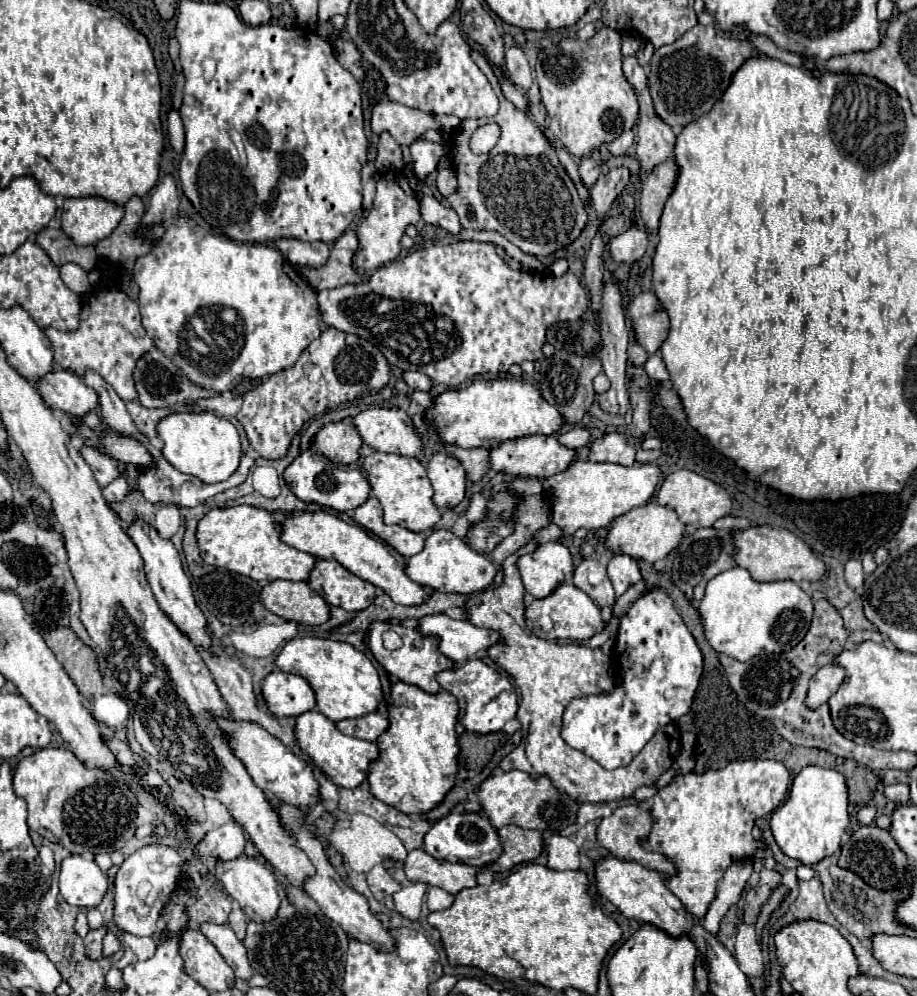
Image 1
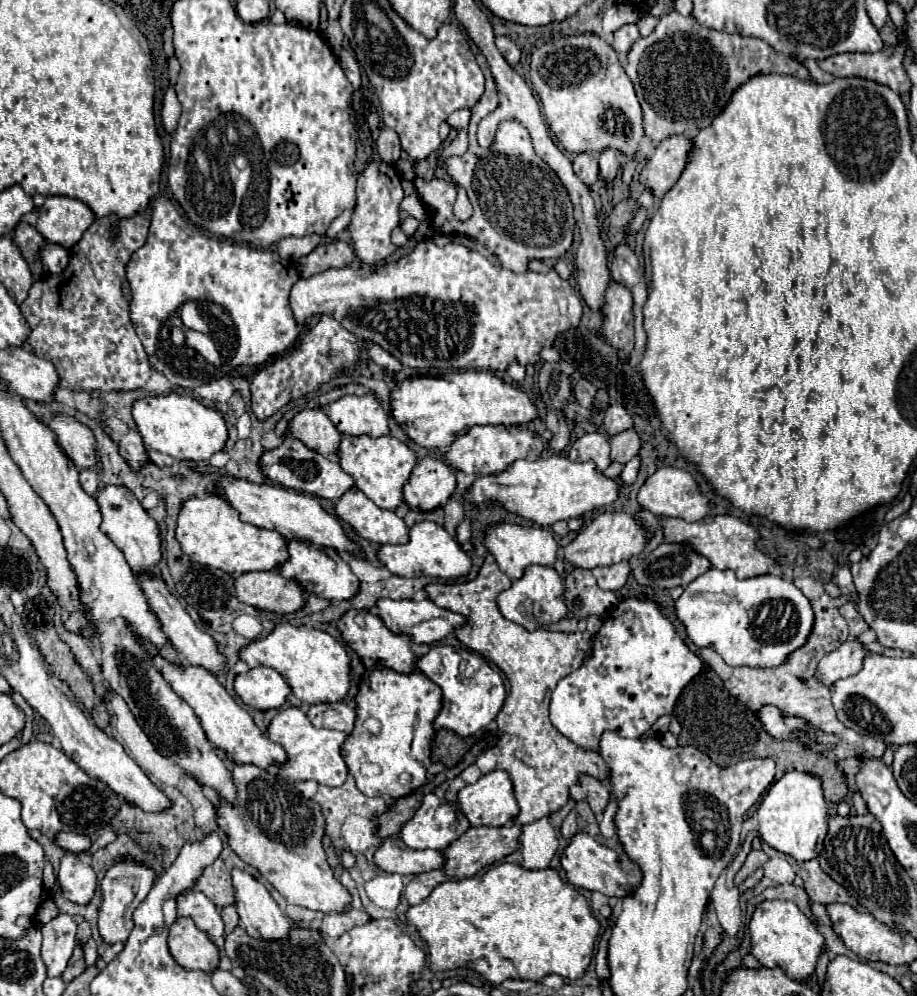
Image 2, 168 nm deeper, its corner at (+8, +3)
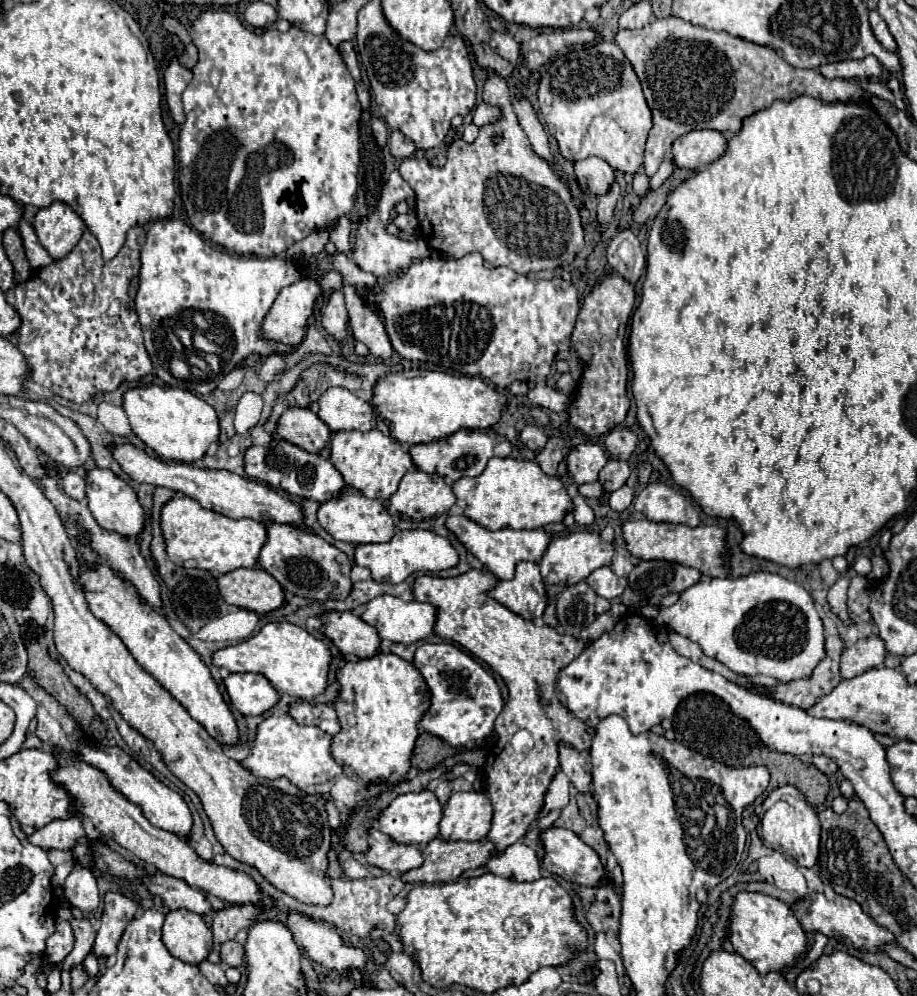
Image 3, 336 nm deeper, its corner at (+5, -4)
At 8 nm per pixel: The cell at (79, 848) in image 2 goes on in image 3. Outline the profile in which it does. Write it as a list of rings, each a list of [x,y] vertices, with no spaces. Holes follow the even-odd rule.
[[[73,813],[67,819],[49,821],[41,829],[35,829],[31,835],[27,835],[27,839],[41,849],[63,849],[65,851],[67,845],[75,841],[75,837],[83,837],[83,835],[85,835],[83,825],[79,817]]]

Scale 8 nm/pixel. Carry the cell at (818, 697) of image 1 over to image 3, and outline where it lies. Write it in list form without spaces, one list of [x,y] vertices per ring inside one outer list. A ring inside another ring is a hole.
[[[879,635],[857,641],[853,647],[845,649],[841,655],[841,677],[851,679],[869,669],[881,667],[885,659],[885,643]]]

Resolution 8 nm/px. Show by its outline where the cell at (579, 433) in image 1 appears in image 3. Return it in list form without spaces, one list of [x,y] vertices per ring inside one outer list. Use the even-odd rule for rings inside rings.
[[[525,427],[521,431],[521,441],[525,447],[537,451],[537,449],[543,449],[545,443],[547,443],[547,437],[543,435],[543,431],[539,431],[537,427]]]

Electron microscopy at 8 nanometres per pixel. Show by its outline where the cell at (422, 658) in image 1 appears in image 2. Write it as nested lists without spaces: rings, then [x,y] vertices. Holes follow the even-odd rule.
[[[348,610],[348,612],[338,620],[338,628],[340,628],[344,640],[348,642],[348,646],[350,646],[362,660],[368,658],[368,660],[380,662],[382,666],[392,668],[392,670],[402,672],[402,674],[410,674],[412,670],[416,670],[418,656],[416,656],[414,650],[412,650],[412,638],[406,636],[406,634],[394,634],[392,630],[388,630],[388,628],[384,626],[384,622],[382,622],[378,616],[374,616],[374,614],[370,614],[370,612],[364,614],[364,610]],[[358,618],[364,620],[364,624],[366,624],[364,628],[358,626]]]

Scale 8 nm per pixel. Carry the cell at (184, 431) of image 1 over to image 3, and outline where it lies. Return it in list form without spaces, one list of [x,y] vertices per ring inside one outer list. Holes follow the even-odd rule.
[[[149,383],[127,389],[123,393],[123,409],[129,417],[133,433],[159,457],[169,461],[197,461],[205,455],[207,447],[219,439],[219,419],[215,409],[201,397],[179,387],[161,387],[157,383]]]

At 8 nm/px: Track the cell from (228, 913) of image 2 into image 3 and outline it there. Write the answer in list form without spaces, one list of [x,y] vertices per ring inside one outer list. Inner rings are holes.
[[[231,905],[231,907],[223,907],[219,911],[215,911],[213,915],[213,943],[221,945],[225,941],[231,941],[237,931],[247,929],[255,919],[263,920],[279,920],[285,922],[287,914],[284,910],[277,907],[255,909],[251,905]]]

